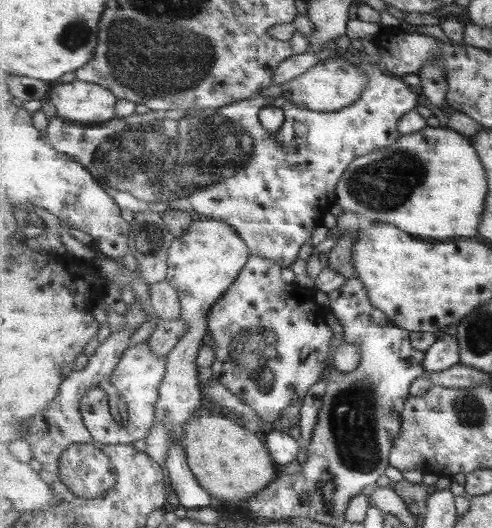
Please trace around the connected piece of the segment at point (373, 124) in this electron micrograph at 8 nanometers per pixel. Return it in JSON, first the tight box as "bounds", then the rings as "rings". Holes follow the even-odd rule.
{"bounds":[43,58,417,268],"rings":[[[359,58],[356,65],[360,69],[363,69],[366,72],[366,75],[369,75],[369,86],[365,89],[364,94],[361,95],[361,99],[355,102],[355,105],[344,108],[343,110],[338,110],[337,112],[309,110],[307,107],[293,106],[293,102],[289,102],[286,97],[283,98],[281,96],[272,98],[269,96],[259,96],[258,93],[255,93],[254,96],[248,100],[241,100],[233,105],[217,109],[190,109],[189,111],[149,110],[143,114],[135,113],[133,116],[127,118],[115,117],[114,119],[109,120],[109,122],[97,125],[77,123],[57,116],[50,120],[43,121],[43,128],[47,131],[48,139],[52,142],[53,148],[57,150],[57,152],[66,154],[73,160],[80,162],[83,166],[88,167],[95,178],[109,190],[112,197],[117,201],[117,204],[120,204],[122,209],[128,209],[135,214],[145,211],[157,211],[163,214],[168,210],[186,210],[189,212],[197,212],[201,215],[201,218],[217,219],[228,222],[235,230],[237,230],[241,235],[241,238],[245,239],[253,256],[261,255],[262,257],[281,263],[281,266],[287,268],[291,266],[297,258],[300,258],[301,248],[311,240],[315,228],[321,224],[323,214],[329,212],[331,205],[336,203],[336,188],[340,181],[340,176],[343,176],[343,173],[347,170],[349,164],[351,164],[357,157],[371,154],[377,149],[383,149],[386,146],[391,146],[394,142],[397,142],[399,137],[402,136],[398,130],[398,122],[400,121],[400,118],[417,107],[417,94],[411,90],[409,84],[405,84],[403,78],[388,74],[372,59],[367,61]],[[265,107],[277,107],[282,108],[285,111],[285,124],[283,124],[281,130],[275,136],[269,134],[260,121],[259,112]]]}

